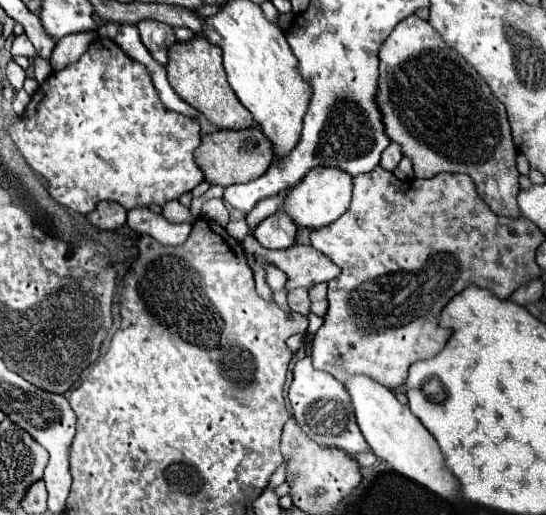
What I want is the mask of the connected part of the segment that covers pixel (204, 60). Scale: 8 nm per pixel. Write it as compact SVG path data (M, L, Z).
M194 36L190 42L176 42L168 52L168 82L174 92L190 106L200 110L212 124L220 130L244 130L252 126L252 114L240 104L236 94L226 82L226 72L222 66L222 50L210 44L204 36Z

